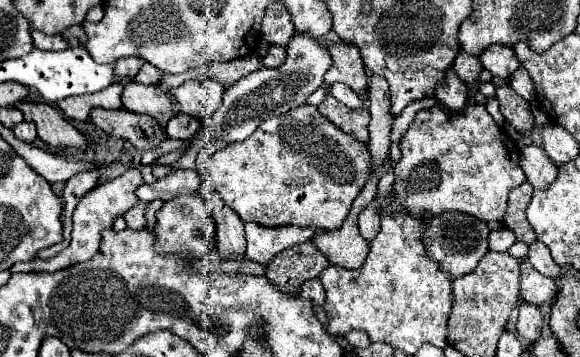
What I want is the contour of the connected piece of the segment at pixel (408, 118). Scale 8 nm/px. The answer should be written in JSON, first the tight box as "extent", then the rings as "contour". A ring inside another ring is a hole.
{"extent":[390,99,436,141],"contour":[[[422,99],[422,101],[412,101],[396,119],[394,119],[394,123],[392,123],[392,131],[390,131],[390,141],[400,141],[402,139],[402,135],[406,133],[406,129],[408,129],[408,125],[414,121],[414,115],[420,111],[420,109],[424,109],[424,107],[428,107],[428,105],[434,105],[436,103],[436,99]]]}

